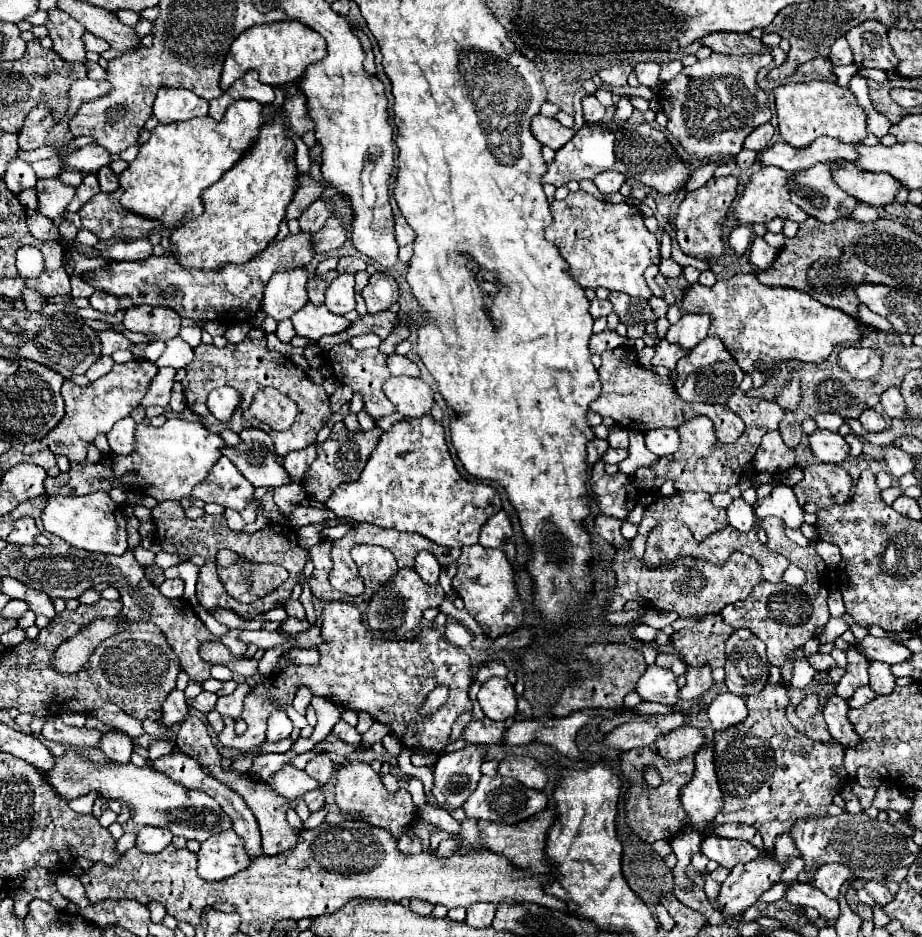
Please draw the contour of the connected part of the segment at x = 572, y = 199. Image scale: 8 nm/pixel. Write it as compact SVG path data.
M578 190L570 192L560 202L552 202L550 210L554 222L546 230L546 238L558 246L562 258L570 264L574 280L582 288L596 290L602 286L612 292L624 292L644 300L652 298L644 280L644 270L652 264L660 264L660 244L644 226L644 218L636 206L628 202L608 204L584 190Z

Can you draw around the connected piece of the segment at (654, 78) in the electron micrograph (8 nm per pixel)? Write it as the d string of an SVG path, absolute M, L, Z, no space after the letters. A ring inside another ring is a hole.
M656 62L638 64L634 70L636 70L636 76L638 76L640 84L644 84L644 86L648 86L648 88L656 86L658 80L660 80L660 64L656 64Z

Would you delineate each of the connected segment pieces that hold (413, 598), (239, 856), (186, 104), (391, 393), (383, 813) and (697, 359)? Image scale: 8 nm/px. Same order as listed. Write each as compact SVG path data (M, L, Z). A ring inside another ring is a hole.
M412 568L400 570L392 586L384 586L384 590L380 590L380 594L376 594L376 598L368 602L366 626L372 632L380 630L380 632L392 632L396 636L404 636L408 630L414 630L420 624L424 610L438 608L442 600L444 600L444 590L440 588L440 584L436 586L424 584Z
M230 828L202 842L197 853L197 873L206 882L224 880L248 870L250 862L252 858L244 850L242 838Z
M160 88L154 102L154 116L160 124L192 120L208 114L208 102L188 90Z
M388 378L388 382L384 384L384 394L406 418L422 418L434 404L430 386L420 378Z
M348 762L338 768L336 772L336 806L342 814L346 814L352 820L368 822L370 826L378 826L388 830L396 840L400 840L402 830L408 828L414 818L418 816L416 806L412 804L412 796L406 788L398 792L388 792L380 780L380 774L376 774L370 764L362 762Z
M708 336L696 348L688 352L688 356L680 358L676 366L676 392L682 400L688 402L704 402L704 404L726 404L726 400L738 390L744 372L736 366L736 360L728 354L726 346L720 338Z

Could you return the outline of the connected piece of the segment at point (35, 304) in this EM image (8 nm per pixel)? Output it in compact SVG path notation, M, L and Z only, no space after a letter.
M24 288L24 292L22 292L22 302L24 302L24 306L26 306L30 312L38 312L38 310L48 302L48 298L42 296L42 294L38 294L38 292L32 290L32 288Z

